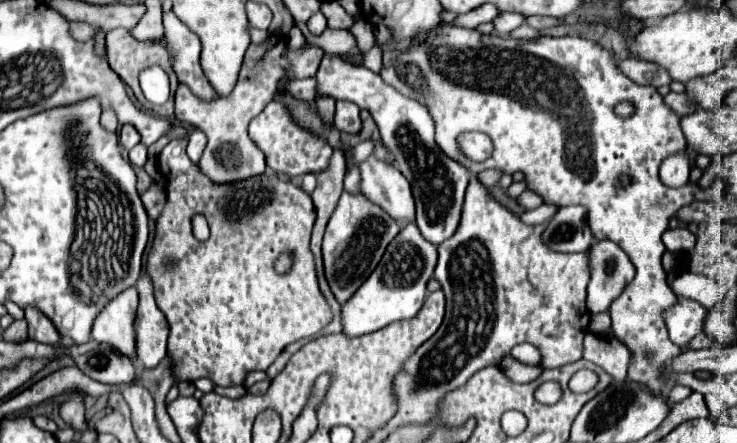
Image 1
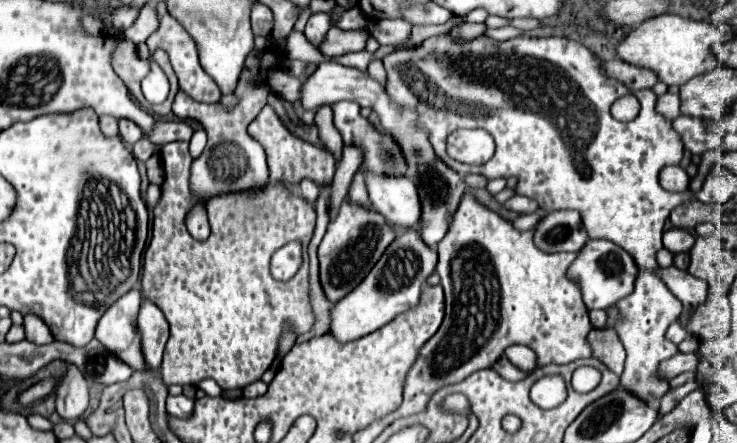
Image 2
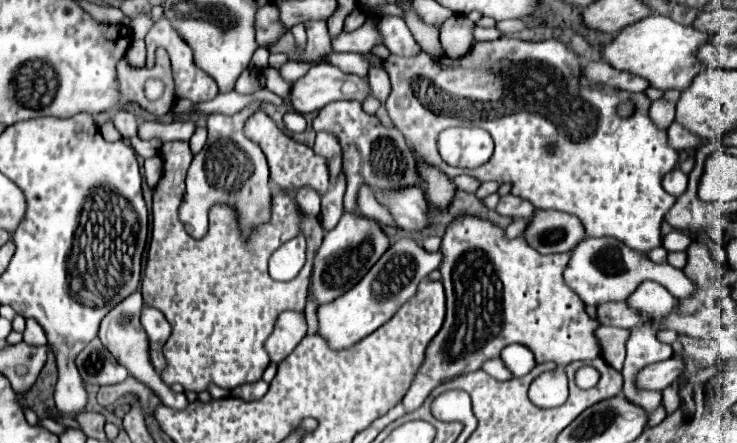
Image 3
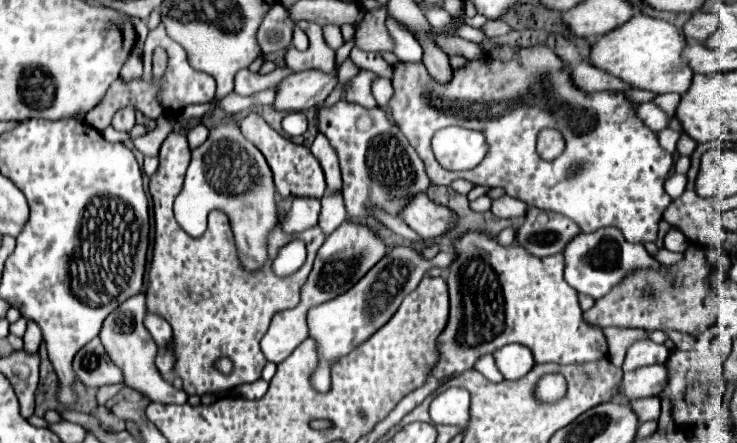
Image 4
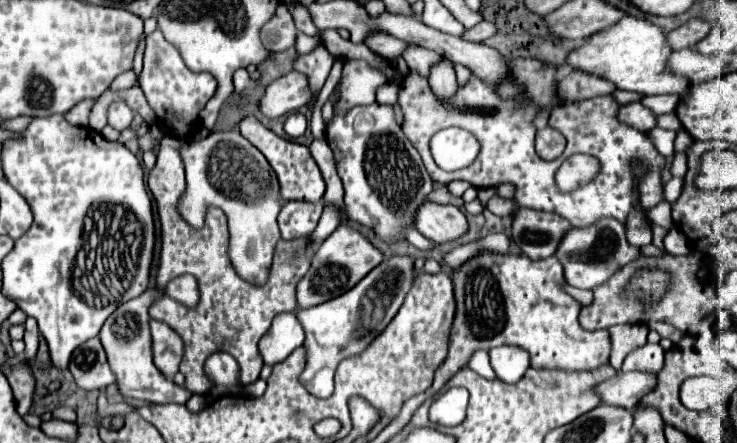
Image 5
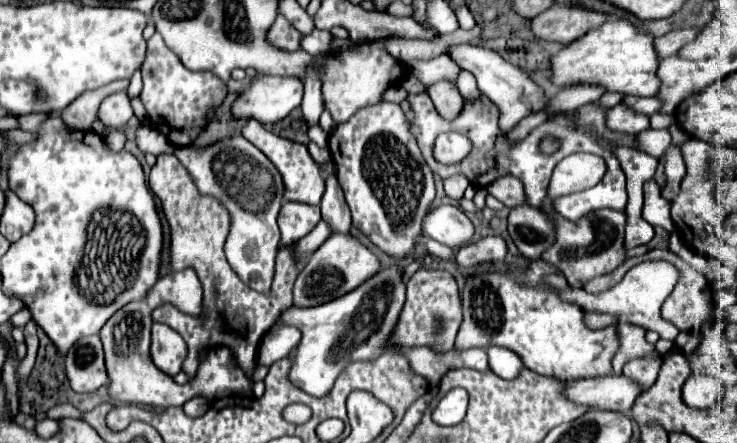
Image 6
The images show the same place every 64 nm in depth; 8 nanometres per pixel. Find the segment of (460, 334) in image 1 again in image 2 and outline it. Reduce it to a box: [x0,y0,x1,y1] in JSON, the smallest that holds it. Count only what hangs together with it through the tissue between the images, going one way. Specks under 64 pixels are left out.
[398,196,594,416]

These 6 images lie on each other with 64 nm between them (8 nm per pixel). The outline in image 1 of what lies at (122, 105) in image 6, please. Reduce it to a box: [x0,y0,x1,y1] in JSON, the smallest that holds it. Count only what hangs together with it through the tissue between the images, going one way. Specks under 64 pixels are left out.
[120,124,140,150]

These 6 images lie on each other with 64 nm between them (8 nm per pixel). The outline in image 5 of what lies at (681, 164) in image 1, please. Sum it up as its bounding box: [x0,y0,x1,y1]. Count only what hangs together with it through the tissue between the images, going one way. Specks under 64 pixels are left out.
[664,178,682,202]

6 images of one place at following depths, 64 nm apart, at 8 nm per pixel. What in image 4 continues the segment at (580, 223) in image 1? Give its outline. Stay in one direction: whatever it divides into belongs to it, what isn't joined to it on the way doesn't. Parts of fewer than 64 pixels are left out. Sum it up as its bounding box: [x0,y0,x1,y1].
[516,208,580,258]

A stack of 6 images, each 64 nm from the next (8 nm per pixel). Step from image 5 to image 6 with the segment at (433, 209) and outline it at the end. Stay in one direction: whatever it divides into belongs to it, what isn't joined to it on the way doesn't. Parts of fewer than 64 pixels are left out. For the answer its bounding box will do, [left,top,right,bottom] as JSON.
[424,206,474,248]

